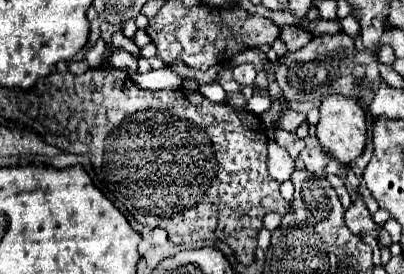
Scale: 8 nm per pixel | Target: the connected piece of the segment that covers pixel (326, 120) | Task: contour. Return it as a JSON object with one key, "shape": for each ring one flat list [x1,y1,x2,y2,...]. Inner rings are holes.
{"shape":[[329,94,319,106,319,122,315,128,317,140,323,146,323,150,335,156,339,164,349,164,357,156,361,156,367,138,367,126,365,126,365,110,359,106,357,100,339,94]]}

